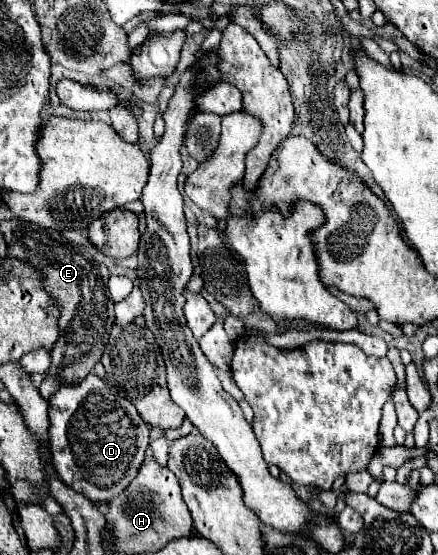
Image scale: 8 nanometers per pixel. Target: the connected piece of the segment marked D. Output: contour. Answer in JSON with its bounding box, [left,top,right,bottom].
[49,373,149,503]

